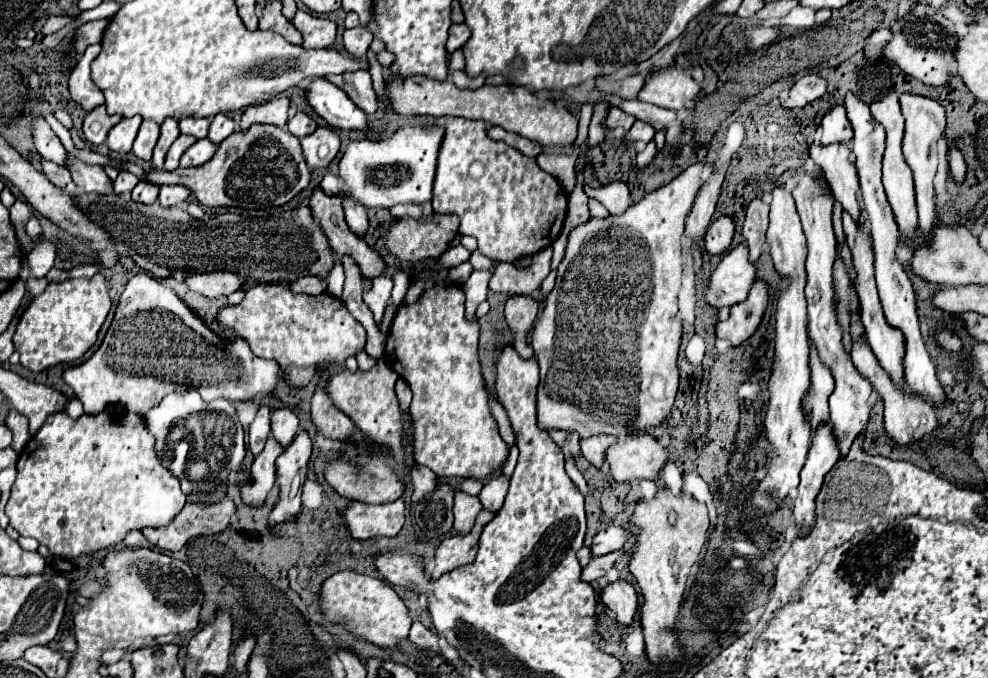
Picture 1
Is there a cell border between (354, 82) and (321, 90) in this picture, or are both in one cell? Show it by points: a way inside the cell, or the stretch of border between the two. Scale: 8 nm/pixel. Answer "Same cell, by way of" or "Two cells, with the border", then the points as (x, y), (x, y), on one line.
Two cells, with the border (323, 78), (347, 93), (351, 101), (357, 107), (363, 109), (369, 116)

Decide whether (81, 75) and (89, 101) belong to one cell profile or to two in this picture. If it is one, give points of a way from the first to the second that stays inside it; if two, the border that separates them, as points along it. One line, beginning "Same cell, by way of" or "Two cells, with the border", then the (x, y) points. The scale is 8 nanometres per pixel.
Same cell, by way of (91, 99)

